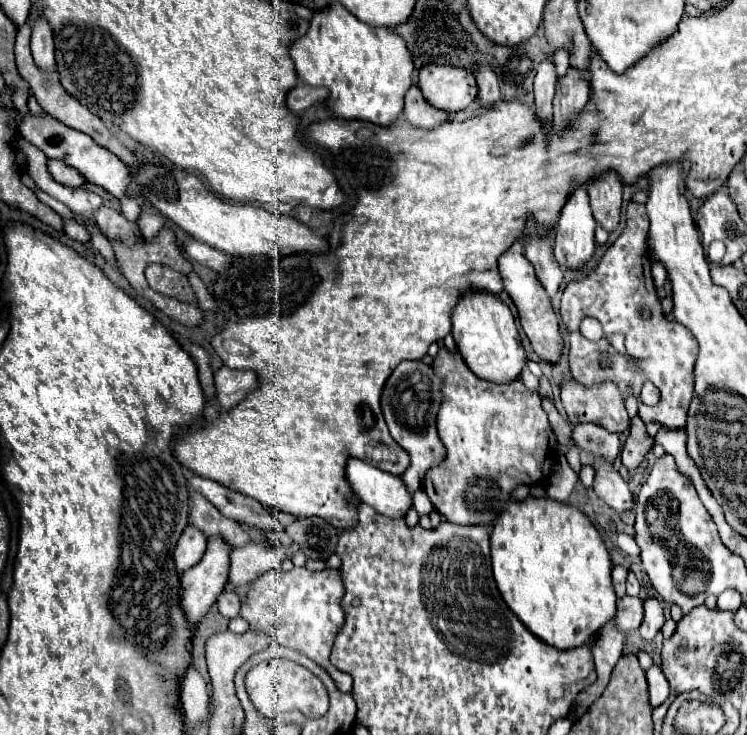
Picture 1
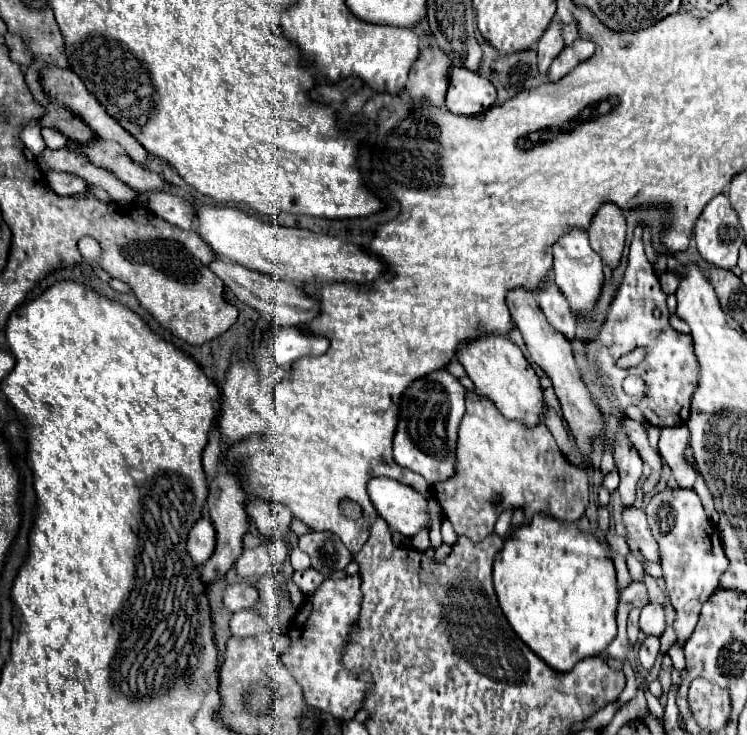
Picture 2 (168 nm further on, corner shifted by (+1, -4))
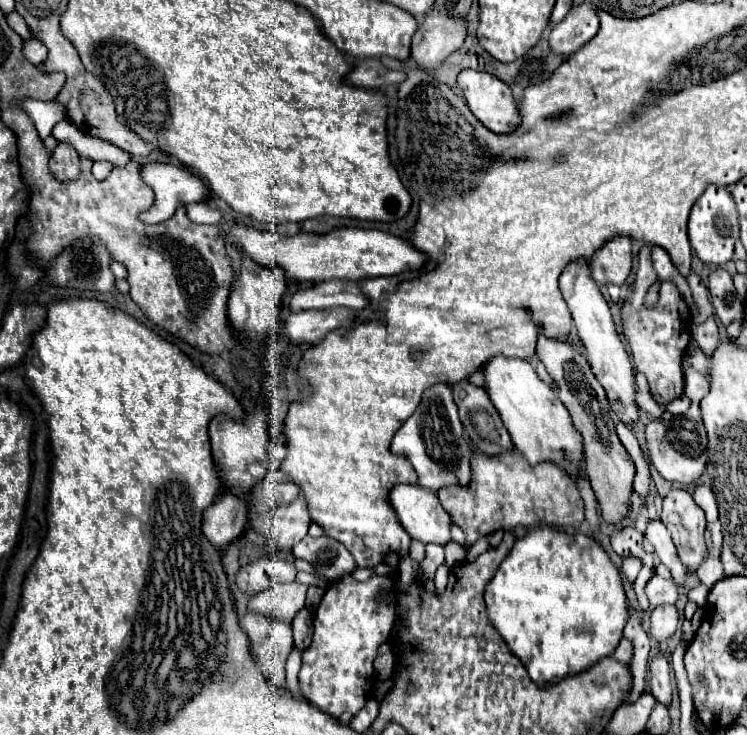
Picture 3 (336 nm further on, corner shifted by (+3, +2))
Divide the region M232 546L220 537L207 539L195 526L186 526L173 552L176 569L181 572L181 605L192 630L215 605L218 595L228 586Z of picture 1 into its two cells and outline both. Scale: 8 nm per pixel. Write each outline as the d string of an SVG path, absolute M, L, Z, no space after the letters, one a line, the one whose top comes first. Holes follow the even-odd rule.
M186 526L173 552L176 569L184 573L200 562L207 548L207 536L195 526Z
M220 537L208 539L200 562L181 573L181 605L193 631L196 631L200 620L207 615L208 610L215 605L218 595L228 586L232 549L232 546Z

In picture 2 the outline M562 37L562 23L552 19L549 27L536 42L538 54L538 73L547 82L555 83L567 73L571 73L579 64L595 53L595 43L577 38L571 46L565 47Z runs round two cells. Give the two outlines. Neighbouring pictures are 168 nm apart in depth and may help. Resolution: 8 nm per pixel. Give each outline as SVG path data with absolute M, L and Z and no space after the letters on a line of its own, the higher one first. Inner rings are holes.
M554 18L535 45L538 54L538 73L540 77L547 78L555 57L559 56L560 52L566 48L563 41L562 23Z
M577 38L571 46L566 47L555 57L546 78L547 82L555 83L564 78L567 73L571 73L579 64L591 57L595 50L595 43Z

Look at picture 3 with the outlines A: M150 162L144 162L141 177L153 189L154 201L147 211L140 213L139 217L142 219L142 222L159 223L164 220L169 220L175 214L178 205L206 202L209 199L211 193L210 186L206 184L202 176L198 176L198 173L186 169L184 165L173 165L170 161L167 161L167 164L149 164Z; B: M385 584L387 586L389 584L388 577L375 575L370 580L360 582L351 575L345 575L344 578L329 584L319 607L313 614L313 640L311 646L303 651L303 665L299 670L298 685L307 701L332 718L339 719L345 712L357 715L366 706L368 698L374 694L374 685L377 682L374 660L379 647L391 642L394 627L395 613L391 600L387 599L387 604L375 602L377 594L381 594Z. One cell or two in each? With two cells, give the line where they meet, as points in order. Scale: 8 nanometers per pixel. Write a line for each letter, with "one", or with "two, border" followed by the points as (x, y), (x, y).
A: one
B: one

